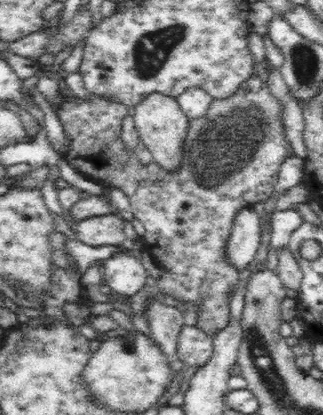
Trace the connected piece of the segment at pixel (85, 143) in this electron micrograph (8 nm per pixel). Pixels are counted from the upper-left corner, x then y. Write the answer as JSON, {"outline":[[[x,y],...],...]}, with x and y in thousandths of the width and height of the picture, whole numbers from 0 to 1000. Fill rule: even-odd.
{"outline":[[[777,178],[774,188],[762,193],[765,200],[752,200],[752,210],[740,214],[740,224],[728,224],[728,229],[715,229],[715,234],[703,234],[703,239],[656,239],[659,248],[653,248],[619,284],[585,287],[579,325],[563,364],[563,369],[573,371],[563,373],[567,390],[560,390],[545,414],[508,410],[492,395],[477,393],[477,388],[455,398],[437,395],[421,376],[421,366],[399,361],[399,357],[387,352],[372,316],[384,282],[393,280],[393,255],[359,248],[344,239],[300,236],[294,231],[282,231],[282,243],[254,243],[235,236],[226,248],[211,248],[211,243],[189,241],[176,253],[164,255],[170,277],[176,277],[176,287],[183,287],[207,323],[204,357],[195,373],[201,388],[207,388],[238,417],[269,424],[322,451],[362,451],[362,455],[375,455],[375,460],[399,475],[399,494],[406,508],[415,513],[415,523],[430,528],[449,549],[443,586],[449,590],[467,590],[467,600],[474,600],[467,614],[474,614],[474,624],[486,629],[492,646],[505,651],[505,665],[489,675],[486,694],[480,694],[477,701],[486,708],[514,706],[517,711],[533,711],[554,728],[585,725],[610,730],[616,754],[607,786],[616,788],[619,795],[635,798],[635,805],[647,807],[653,817],[669,805],[669,798],[693,790],[712,771],[709,728],[724,706],[724,692],[737,684],[740,648],[728,648],[706,634],[697,605],[700,581],[715,569],[728,518],[734,518],[746,504],[783,501],[789,489],[811,489],[814,484],[827,484],[833,475],[845,475],[851,443],[858,431],[864,431],[867,395],[876,393],[876,386],[889,383],[895,373],[904,373],[898,354],[892,354],[889,333],[879,330],[876,292],[870,287],[870,246],[836,224],[824,200],[814,200],[808,186],[796,183],[796,178]],[[709,696],[721,699],[721,706],[712,711],[703,706]]]}

